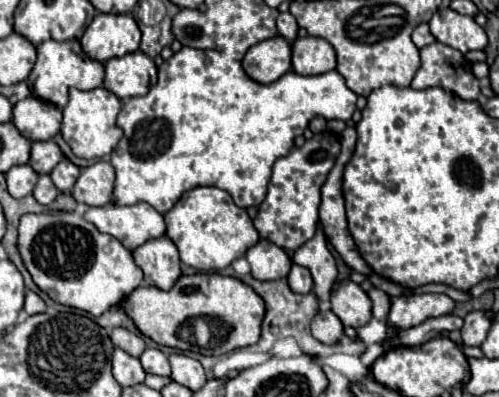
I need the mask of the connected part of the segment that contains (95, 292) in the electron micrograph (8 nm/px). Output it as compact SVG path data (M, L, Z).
M58 211L58 213L40 213L40 215L22 215L18 225L18 249L24 261L24 267L32 275L34 283L48 293L56 303L82 309L90 315L102 315L110 307L118 305L126 299L136 287L142 285L142 271L134 263L132 253L112 235L104 235L96 229L96 225L88 223L84 217L78 217L74 211Z

